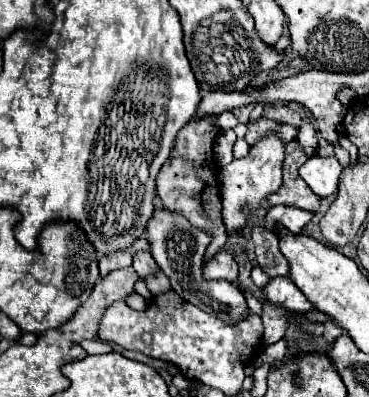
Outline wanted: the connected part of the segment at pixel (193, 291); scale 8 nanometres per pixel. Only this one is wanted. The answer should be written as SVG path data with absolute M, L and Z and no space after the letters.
M159 207L153 213L151 221L147 223L147 239L151 241L151 255L159 263L161 271L171 279L173 291L179 297L183 297L187 303L197 305L205 313L211 313L225 323L239 323L239 321L243 321L251 315L251 311L247 307L247 301L245 301L243 293L239 291L239 287L235 283L205 281L203 279L203 275L201 275L203 261L197 253L203 255L203 249L207 249L207 245L211 241L211 235L207 235L201 229L191 227L187 223L187 219L183 219L181 215L169 213L163 207Z

